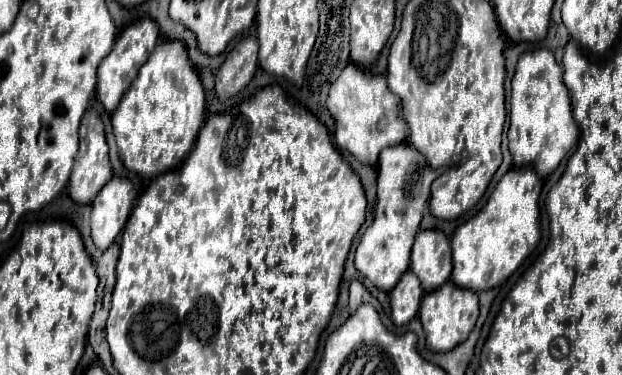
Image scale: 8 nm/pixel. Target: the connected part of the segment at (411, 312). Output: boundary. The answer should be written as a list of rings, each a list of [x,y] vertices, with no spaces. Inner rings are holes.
[[[407,270],[401,276],[401,280],[397,282],[397,286],[389,292],[389,298],[391,298],[391,320],[397,326],[403,326],[409,320],[413,320],[417,316],[417,310],[419,310],[419,304],[421,304],[421,296],[423,296],[423,290],[421,290],[421,284],[419,284],[417,276],[411,270]]]

